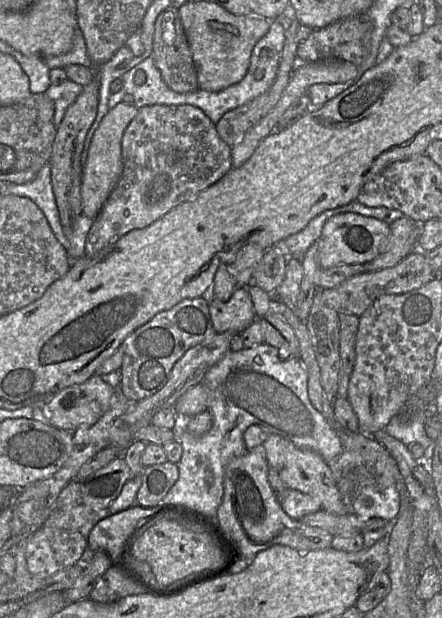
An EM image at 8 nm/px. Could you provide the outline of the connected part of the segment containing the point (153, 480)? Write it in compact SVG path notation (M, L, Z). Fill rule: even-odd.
M165 461L145 467L140 475L141 485L136 494L136 504L143 508L155 508L177 481L178 468L176 464Z

